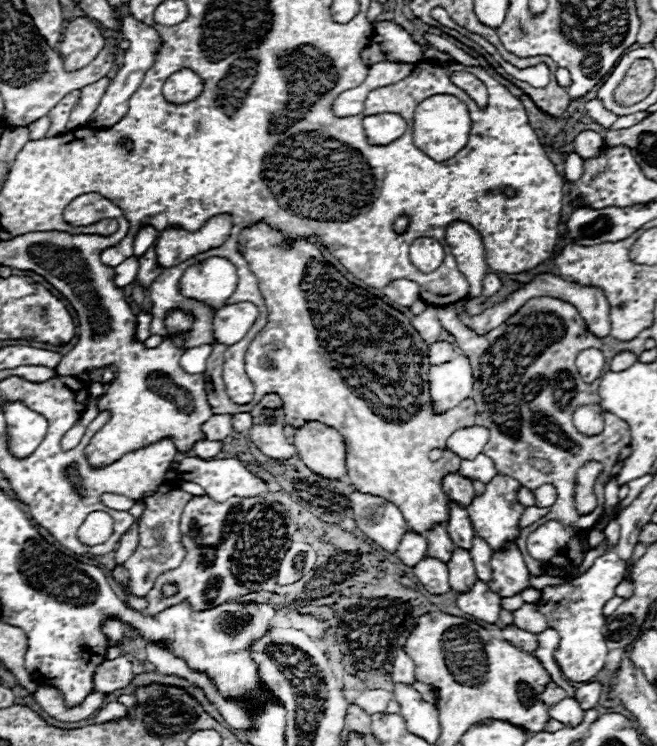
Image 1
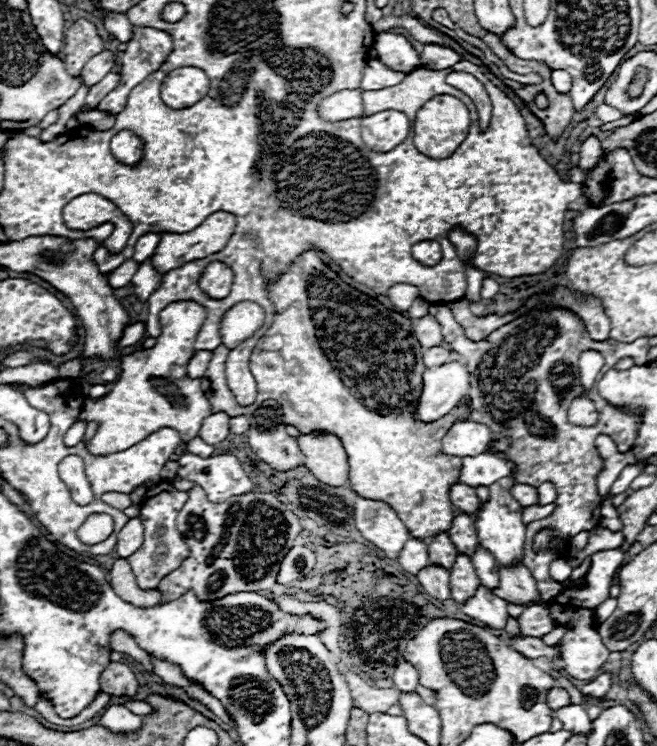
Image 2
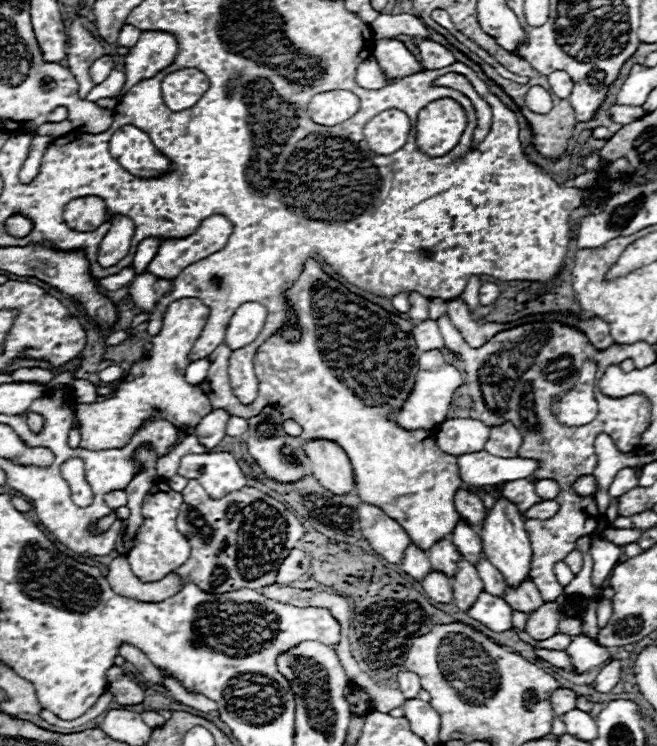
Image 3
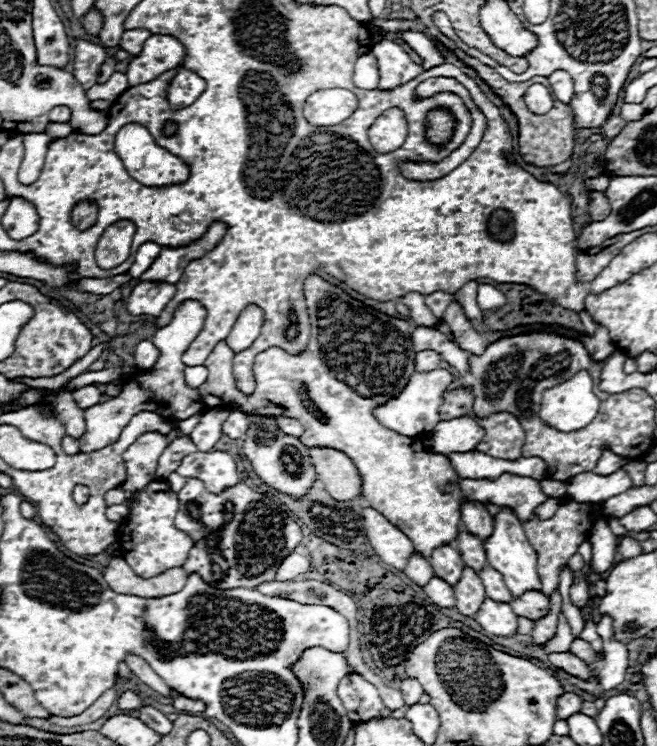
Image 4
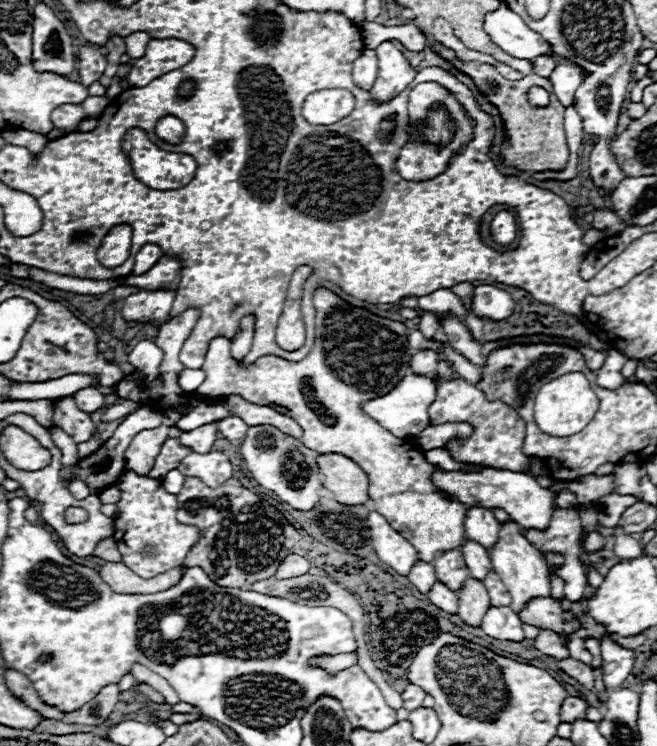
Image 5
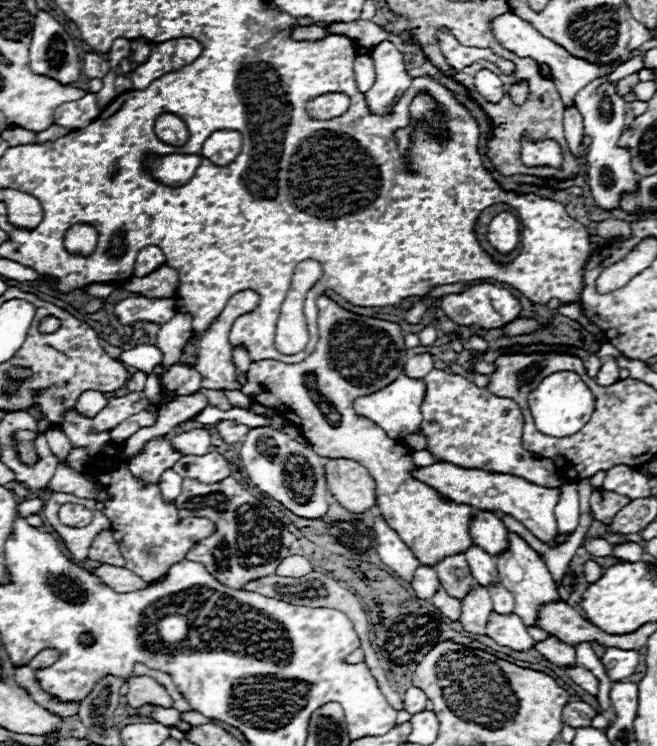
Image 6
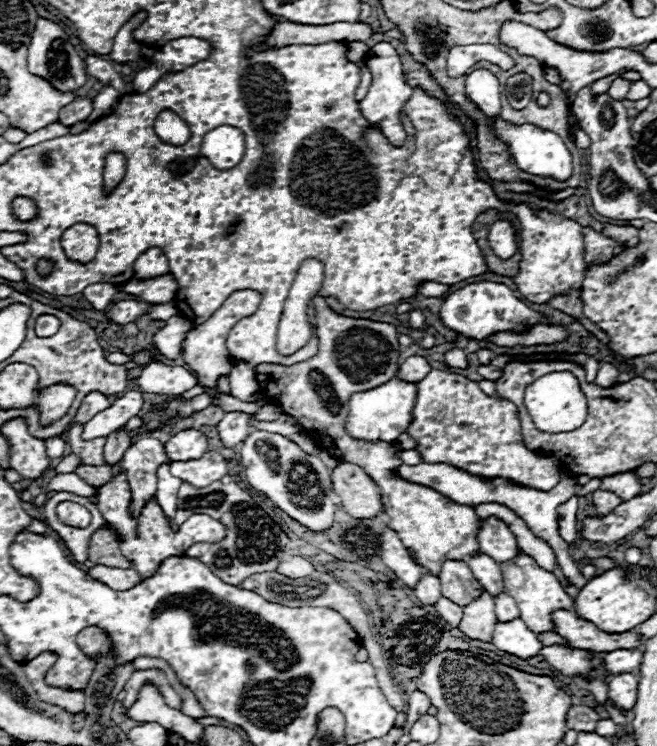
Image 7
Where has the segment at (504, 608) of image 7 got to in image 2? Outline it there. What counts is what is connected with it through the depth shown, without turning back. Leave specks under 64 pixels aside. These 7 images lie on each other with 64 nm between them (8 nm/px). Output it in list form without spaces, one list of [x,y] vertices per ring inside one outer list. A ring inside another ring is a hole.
[[[482,546],[476,548],[474,556],[472,556],[472,564],[476,568],[476,574],[480,576],[480,582],[482,586],[494,590],[500,586],[500,576],[498,576],[498,570],[496,570],[496,564],[492,560],[492,554],[486,552]]]

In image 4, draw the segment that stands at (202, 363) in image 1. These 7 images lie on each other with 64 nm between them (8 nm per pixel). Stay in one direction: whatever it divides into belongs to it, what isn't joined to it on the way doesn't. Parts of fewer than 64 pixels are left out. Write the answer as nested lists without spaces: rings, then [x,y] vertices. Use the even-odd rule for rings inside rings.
[[[196,366],[196,368],[186,368],[186,376],[184,382],[188,388],[198,388],[200,384],[206,382],[206,374],[208,370],[204,366]]]

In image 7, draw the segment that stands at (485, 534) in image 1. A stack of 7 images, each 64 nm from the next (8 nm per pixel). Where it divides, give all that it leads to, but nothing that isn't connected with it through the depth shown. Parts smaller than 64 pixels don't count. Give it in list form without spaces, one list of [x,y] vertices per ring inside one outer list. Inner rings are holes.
[[[522,554],[516,560],[510,560],[510,562],[500,564],[500,568],[504,572],[506,592],[516,600],[516,604],[520,608],[520,618],[528,624],[528,628],[532,628],[532,632],[536,632],[536,634],[538,632],[552,632],[554,630],[552,614],[556,610],[572,610],[574,600],[562,588],[560,580],[552,572],[542,570],[530,556]]]

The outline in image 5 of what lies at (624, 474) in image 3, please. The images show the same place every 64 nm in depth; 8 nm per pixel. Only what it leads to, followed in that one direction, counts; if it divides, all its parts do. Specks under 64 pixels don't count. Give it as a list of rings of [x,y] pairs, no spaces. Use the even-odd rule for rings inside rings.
[[[584,476],[584,478],[578,478],[574,482],[570,482],[570,488],[574,490],[578,502],[592,502],[600,496],[606,496],[606,494],[612,494],[614,488],[612,488],[612,478],[610,476]]]

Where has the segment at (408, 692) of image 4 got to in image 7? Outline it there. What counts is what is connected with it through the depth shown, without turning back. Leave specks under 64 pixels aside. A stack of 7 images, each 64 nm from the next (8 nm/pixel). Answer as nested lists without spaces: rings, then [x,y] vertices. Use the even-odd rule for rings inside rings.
[[[414,690],[412,694],[410,694],[410,700],[408,700],[408,722],[406,722],[406,726],[412,726],[420,716],[424,716],[424,714],[428,714],[428,708],[432,706],[432,702],[430,702],[430,698],[428,696],[424,696],[424,692],[420,692],[420,690]]]

